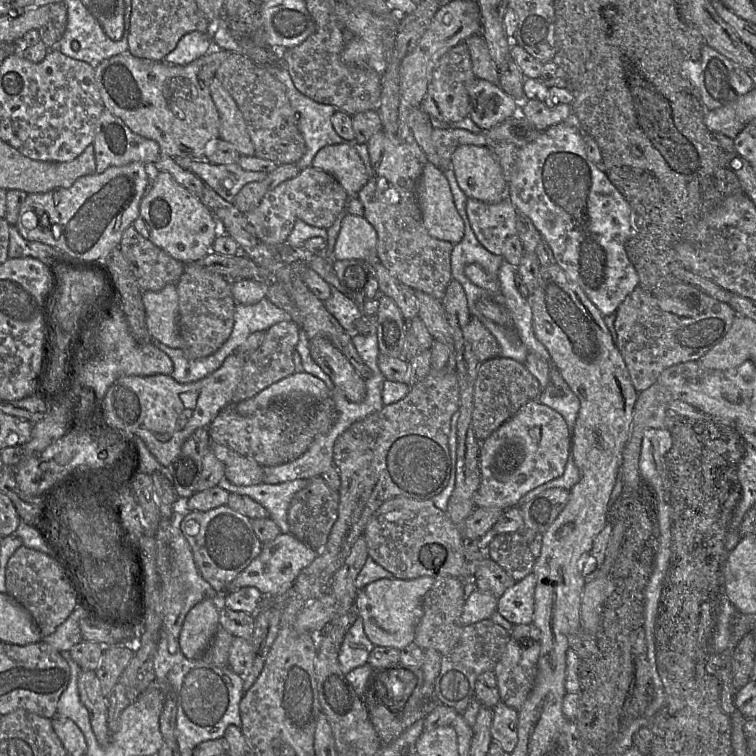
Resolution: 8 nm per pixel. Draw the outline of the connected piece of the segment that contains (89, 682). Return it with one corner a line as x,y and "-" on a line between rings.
82,670
78,676
78,691
81,702
87,708
92,730
98,743
107,746
110,741
108,732
108,701
102,693
99,679
94,670

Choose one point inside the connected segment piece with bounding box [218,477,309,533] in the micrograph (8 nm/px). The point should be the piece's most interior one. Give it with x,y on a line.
276,498

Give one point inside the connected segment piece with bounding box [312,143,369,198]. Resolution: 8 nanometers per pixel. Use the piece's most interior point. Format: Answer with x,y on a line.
342,161

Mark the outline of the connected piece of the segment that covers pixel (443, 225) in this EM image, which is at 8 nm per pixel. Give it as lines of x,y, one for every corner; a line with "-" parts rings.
428,161
417,183
416,196
428,233
453,244
461,242
464,221
455,207
445,172

